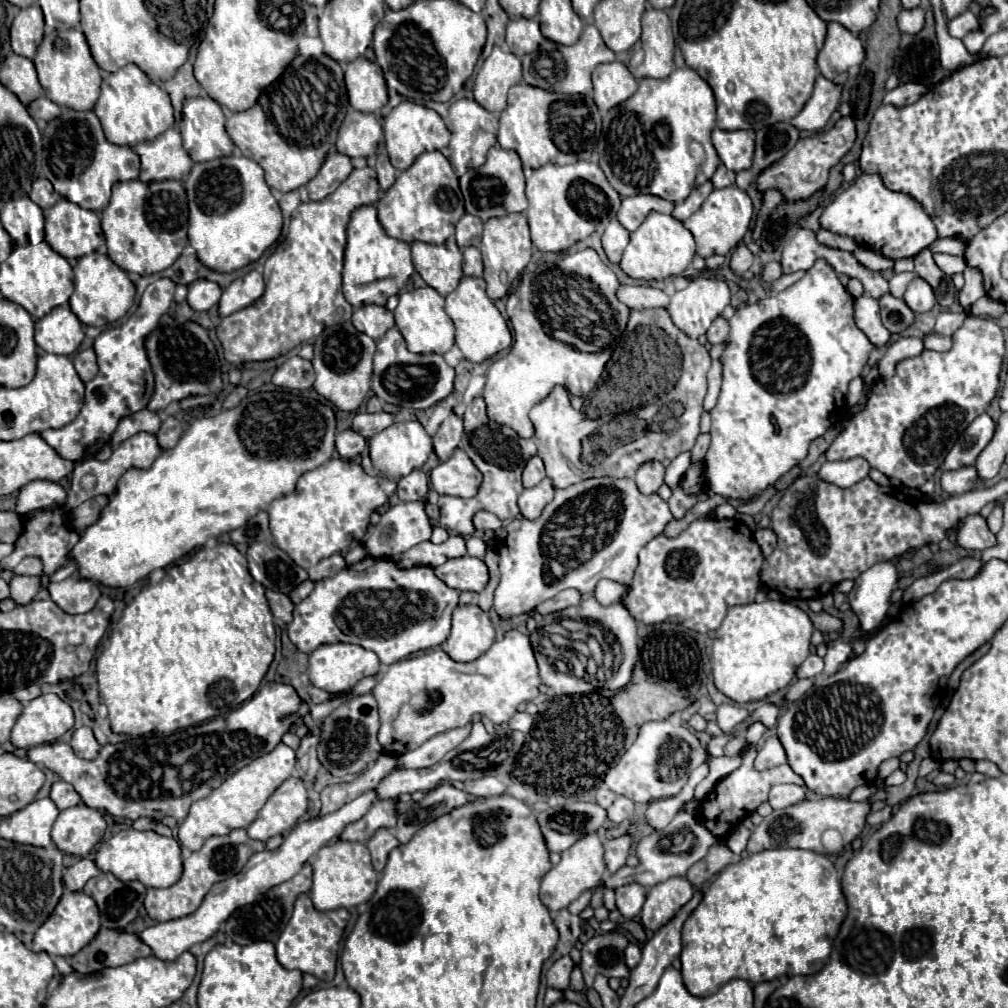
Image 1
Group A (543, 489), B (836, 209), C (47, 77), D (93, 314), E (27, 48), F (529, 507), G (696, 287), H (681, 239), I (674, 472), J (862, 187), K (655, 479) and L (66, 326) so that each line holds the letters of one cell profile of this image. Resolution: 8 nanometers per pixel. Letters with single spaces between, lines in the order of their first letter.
A F
B J
C
D
E
G
H
I
K
L

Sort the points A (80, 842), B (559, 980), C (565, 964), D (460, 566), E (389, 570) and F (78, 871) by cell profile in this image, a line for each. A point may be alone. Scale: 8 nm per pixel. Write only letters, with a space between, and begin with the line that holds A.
A
B C
D
E
F

